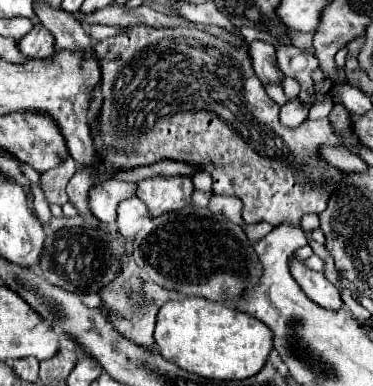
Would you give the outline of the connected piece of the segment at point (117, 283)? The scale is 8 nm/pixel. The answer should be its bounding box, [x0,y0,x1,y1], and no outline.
[102,274,156,348]

